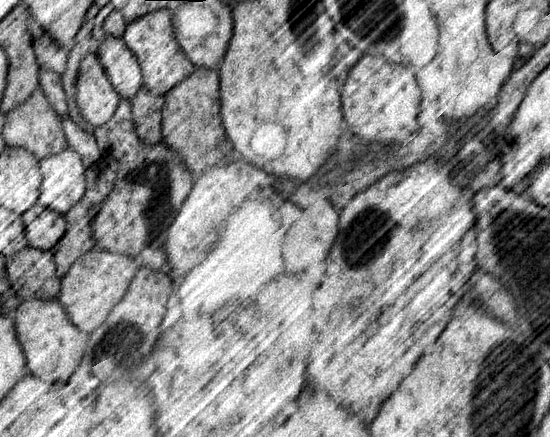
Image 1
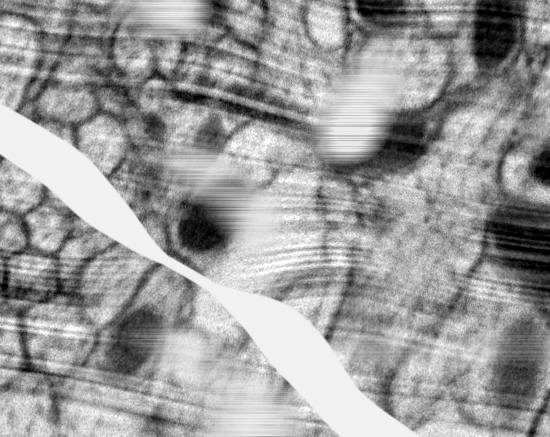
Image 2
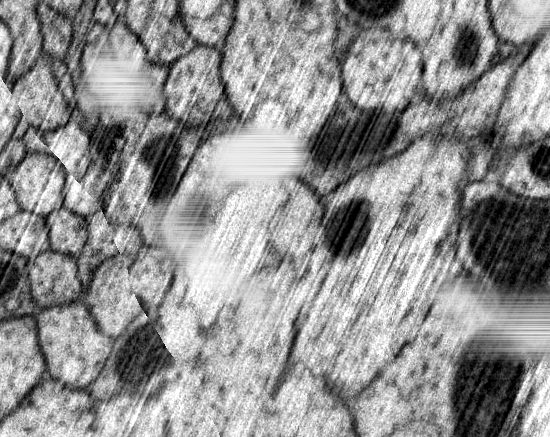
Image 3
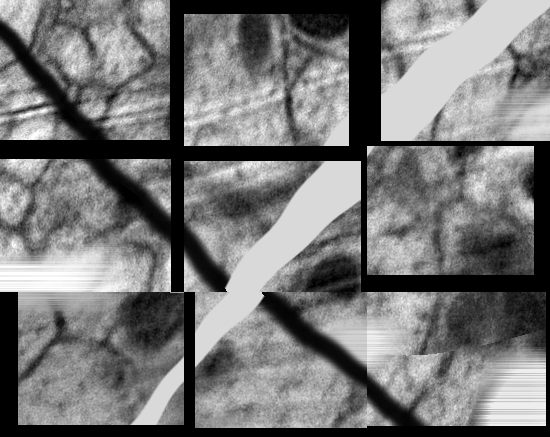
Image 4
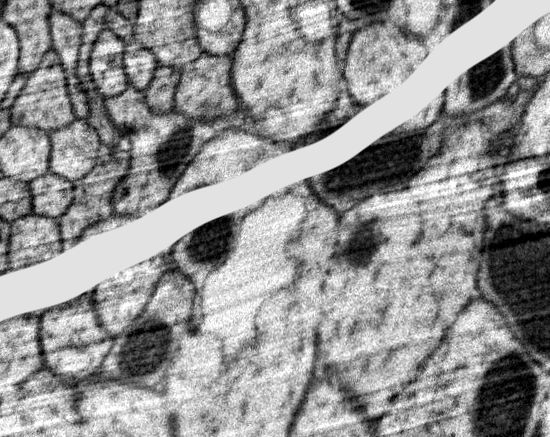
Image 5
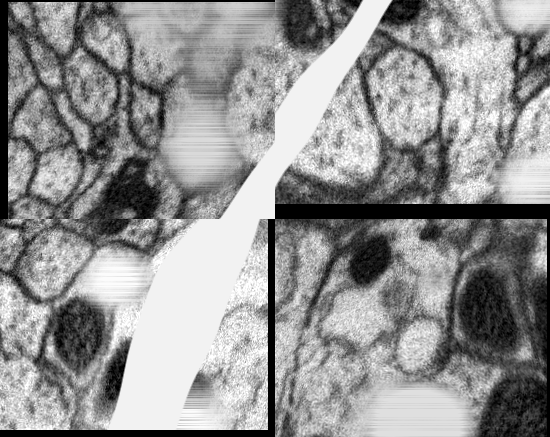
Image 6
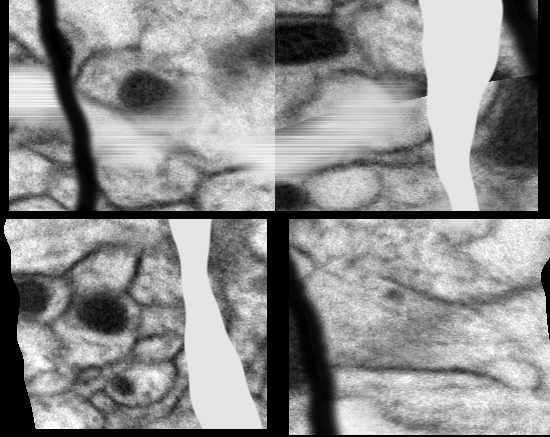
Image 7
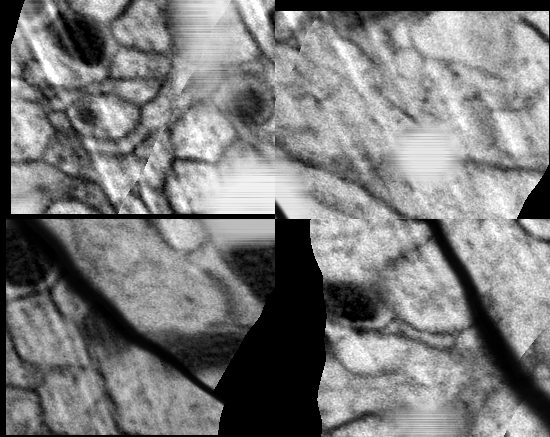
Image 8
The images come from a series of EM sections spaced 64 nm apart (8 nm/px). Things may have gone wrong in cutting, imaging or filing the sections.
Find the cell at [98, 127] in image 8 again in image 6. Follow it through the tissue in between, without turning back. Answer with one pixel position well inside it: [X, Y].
[93, 89]

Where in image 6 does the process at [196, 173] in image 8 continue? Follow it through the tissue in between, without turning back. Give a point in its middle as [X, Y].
[13, 168]

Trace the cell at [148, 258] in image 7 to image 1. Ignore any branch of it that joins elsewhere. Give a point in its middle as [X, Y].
[194, 128]

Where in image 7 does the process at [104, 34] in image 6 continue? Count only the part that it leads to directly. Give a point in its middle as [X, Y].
[148, 347]

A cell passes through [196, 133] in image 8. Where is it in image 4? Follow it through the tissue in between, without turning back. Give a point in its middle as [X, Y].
[35, 128]

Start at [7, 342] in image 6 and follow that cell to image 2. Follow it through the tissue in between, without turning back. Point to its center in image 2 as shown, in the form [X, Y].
[59, 339]

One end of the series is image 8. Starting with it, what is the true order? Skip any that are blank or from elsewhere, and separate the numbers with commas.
8, 7, 2, 5, 3, 1, 4, 6

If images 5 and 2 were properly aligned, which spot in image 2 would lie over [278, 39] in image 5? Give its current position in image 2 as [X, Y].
[292, 38]

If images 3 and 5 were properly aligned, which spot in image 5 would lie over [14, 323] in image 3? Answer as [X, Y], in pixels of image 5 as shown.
[13, 323]

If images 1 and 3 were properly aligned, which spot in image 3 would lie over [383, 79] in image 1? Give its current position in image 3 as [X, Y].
[383, 56]

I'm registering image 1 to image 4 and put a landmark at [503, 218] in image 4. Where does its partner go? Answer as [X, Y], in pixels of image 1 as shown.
[537, 207]

